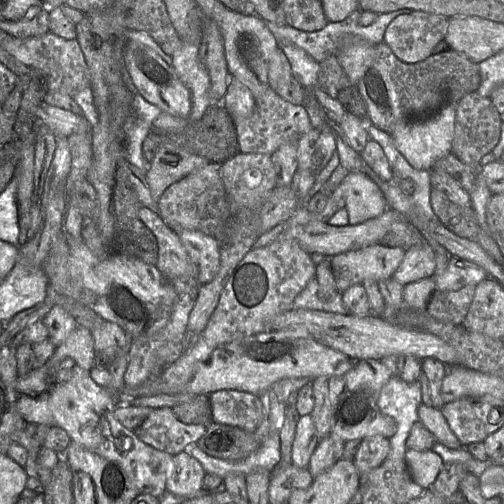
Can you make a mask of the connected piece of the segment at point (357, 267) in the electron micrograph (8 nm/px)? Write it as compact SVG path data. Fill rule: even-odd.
M374 244L329 258L337 290L343 293L349 287L365 280L376 283L392 277L401 264L406 250Z

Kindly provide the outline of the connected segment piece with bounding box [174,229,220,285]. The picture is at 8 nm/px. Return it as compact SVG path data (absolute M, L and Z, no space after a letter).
M197 230L174 231L198 267L198 283L212 281L220 268L220 251L215 238Z

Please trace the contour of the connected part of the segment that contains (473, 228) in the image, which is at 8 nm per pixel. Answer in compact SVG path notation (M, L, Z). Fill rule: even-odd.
M431 190L431 206L441 223L459 237L474 241L481 229L472 207L452 203L440 190Z

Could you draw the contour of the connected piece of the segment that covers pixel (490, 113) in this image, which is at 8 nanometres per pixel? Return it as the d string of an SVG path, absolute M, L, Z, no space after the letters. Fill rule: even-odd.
M477 92L467 94L456 105L451 152L463 163L478 169L482 158L493 150L500 139L502 120L492 101Z

